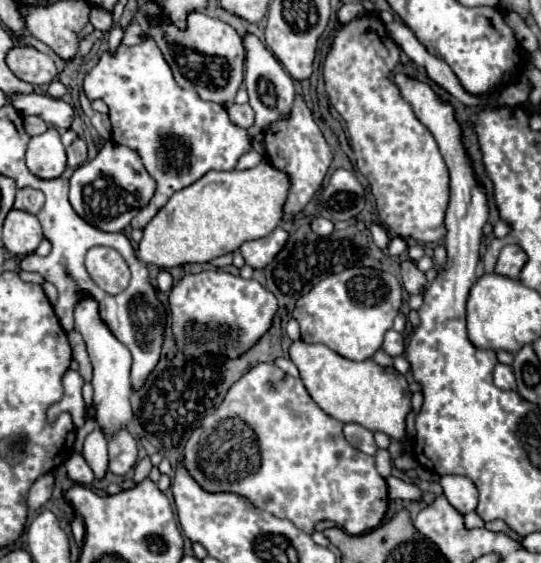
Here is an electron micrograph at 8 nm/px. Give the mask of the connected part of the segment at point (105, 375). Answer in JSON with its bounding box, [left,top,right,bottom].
[74,293,132,433]

